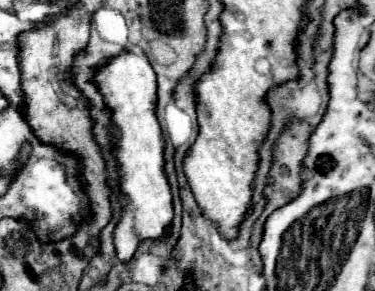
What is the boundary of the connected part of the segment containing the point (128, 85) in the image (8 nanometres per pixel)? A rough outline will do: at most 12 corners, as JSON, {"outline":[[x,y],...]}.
{"outline":[[121,53],[95,77],[119,127],[129,263],[169,235],[173,197],[145,55]]}

